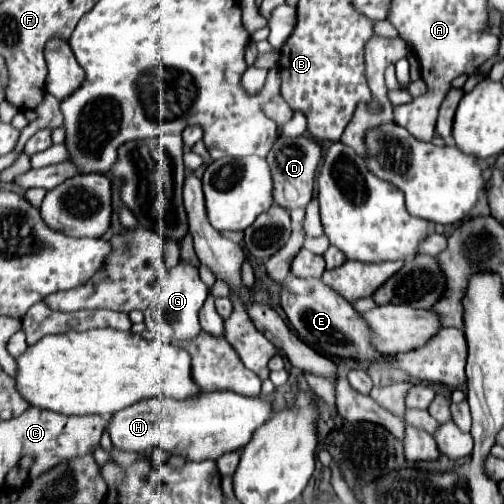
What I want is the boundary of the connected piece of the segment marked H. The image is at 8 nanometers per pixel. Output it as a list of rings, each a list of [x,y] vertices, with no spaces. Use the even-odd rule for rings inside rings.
[[[231,391],[203,393],[201,397],[175,401],[171,397],[151,397],[137,401],[107,421],[107,433],[113,447],[121,451],[151,451],[163,449],[169,455],[181,455],[187,461],[219,459],[223,453],[243,449],[251,439],[253,431],[271,417],[271,405],[261,397],[241,397]]]

